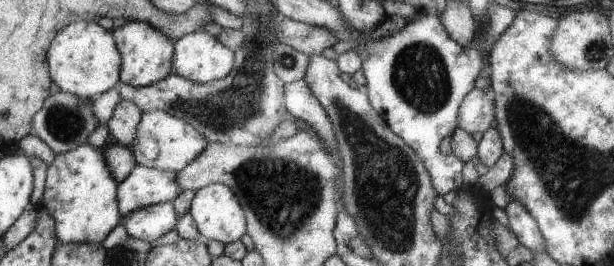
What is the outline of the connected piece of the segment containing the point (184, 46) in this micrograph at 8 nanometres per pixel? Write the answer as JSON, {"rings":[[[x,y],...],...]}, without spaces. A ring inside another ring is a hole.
{"rings":[[[206,31],[188,33],[174,44],[173,72],[188,80],[212,84],[234,68],[235,51]]]}

